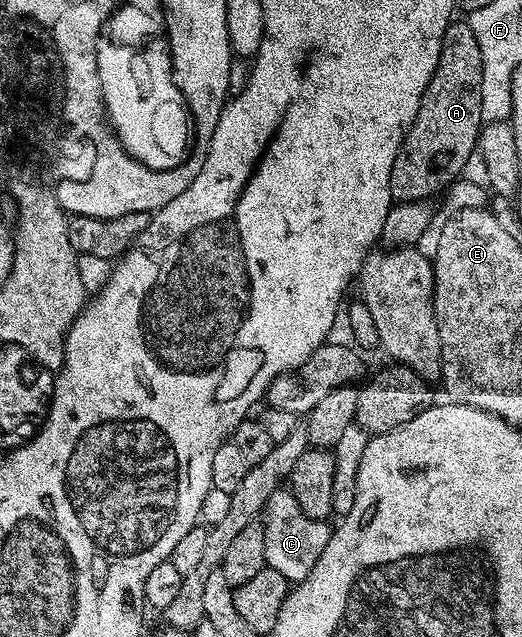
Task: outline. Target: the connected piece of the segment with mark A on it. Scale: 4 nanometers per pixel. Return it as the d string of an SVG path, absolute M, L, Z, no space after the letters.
M455 19L443 36L443 50L429 79L429 87L425 87L425 95L421 95L417 119L413 119L413 127L409 127L397 151L391 172L392 202L435 199L435 196L439 197L448 186L462 178L469 155L477 152L479 134L484 124L481 113L481 47L473 36L473 27L469 27L465 19Z

